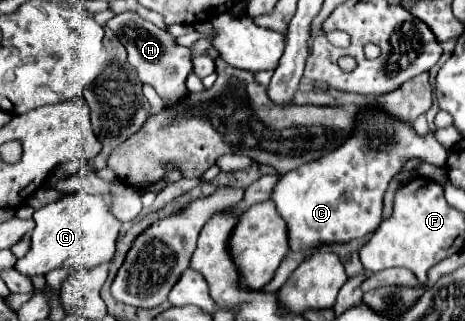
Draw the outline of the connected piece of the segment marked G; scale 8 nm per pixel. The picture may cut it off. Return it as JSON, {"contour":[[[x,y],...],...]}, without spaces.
{"contour":[[[74,191],[34,211],[32,219],[36,221],[36,227],[32,231],[30,251],[16,261],[16,269],[26,277],[34,277],[46,275],[48,271],[58,267],[76,271],[78,267],[96,267],[112,259],[116,251],[116,237],[122,229],[122,223],[112,215],[112,203],[114,197],[110,193],[88,195],[82,191]]]}

